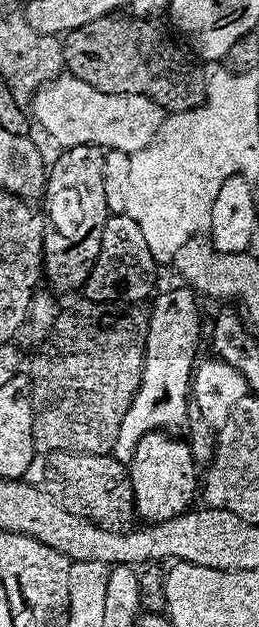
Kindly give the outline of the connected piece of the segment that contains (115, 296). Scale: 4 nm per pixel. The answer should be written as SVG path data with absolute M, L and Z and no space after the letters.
M127 213L109 215L101 232L100 252L82 289L83 297L98 303L138 302L153 290L156 269L158 263L148 248L140 224Z

